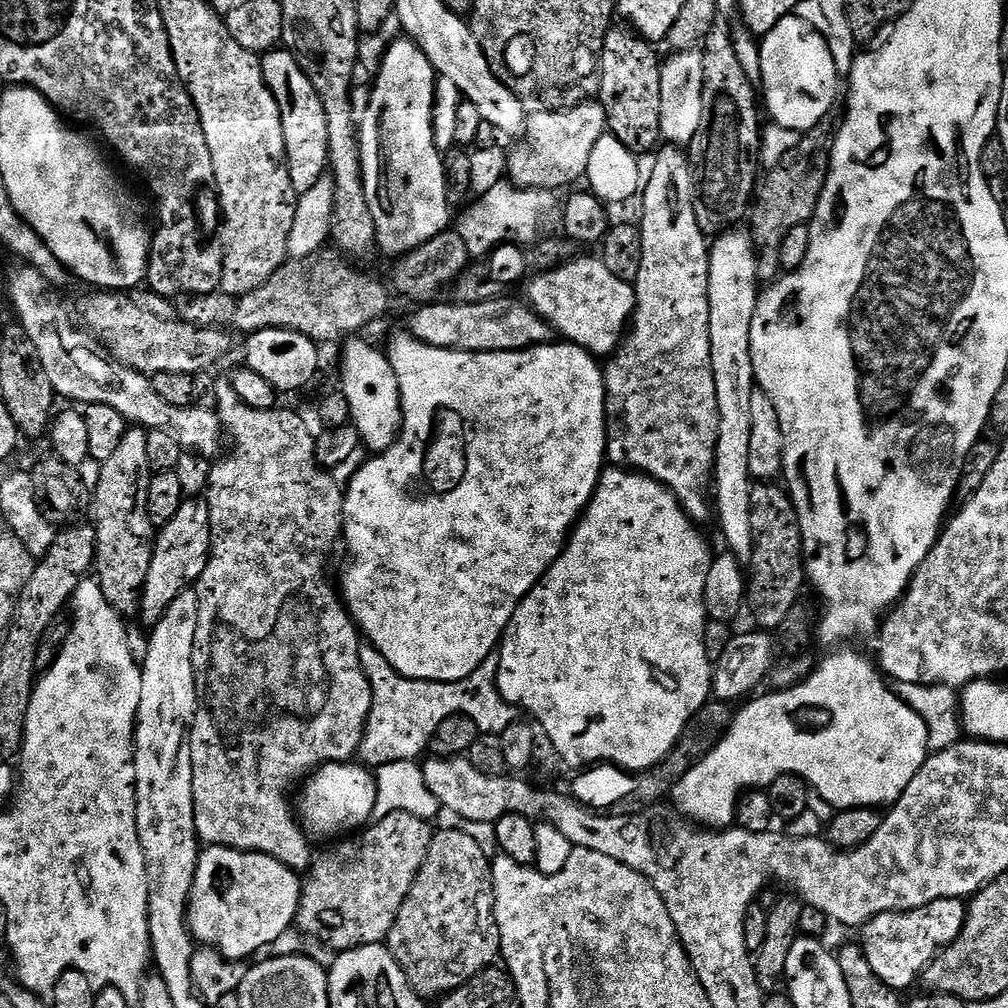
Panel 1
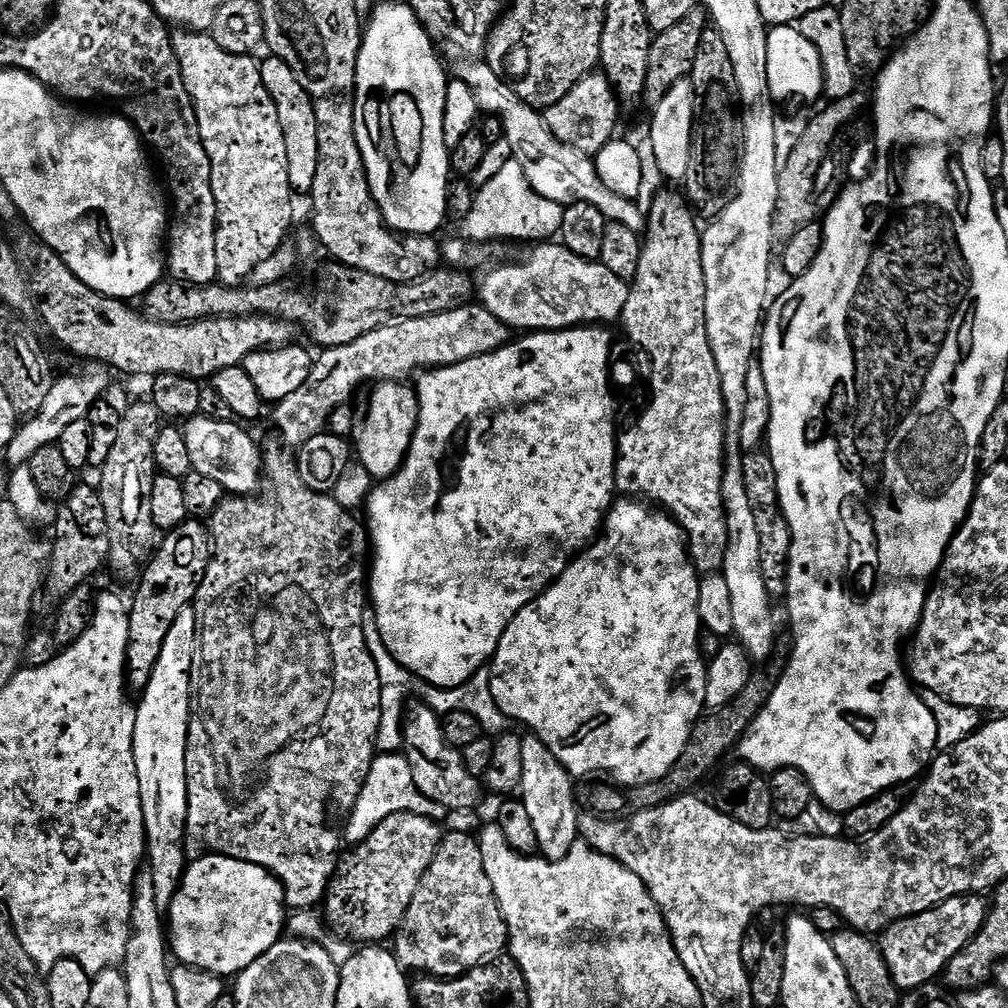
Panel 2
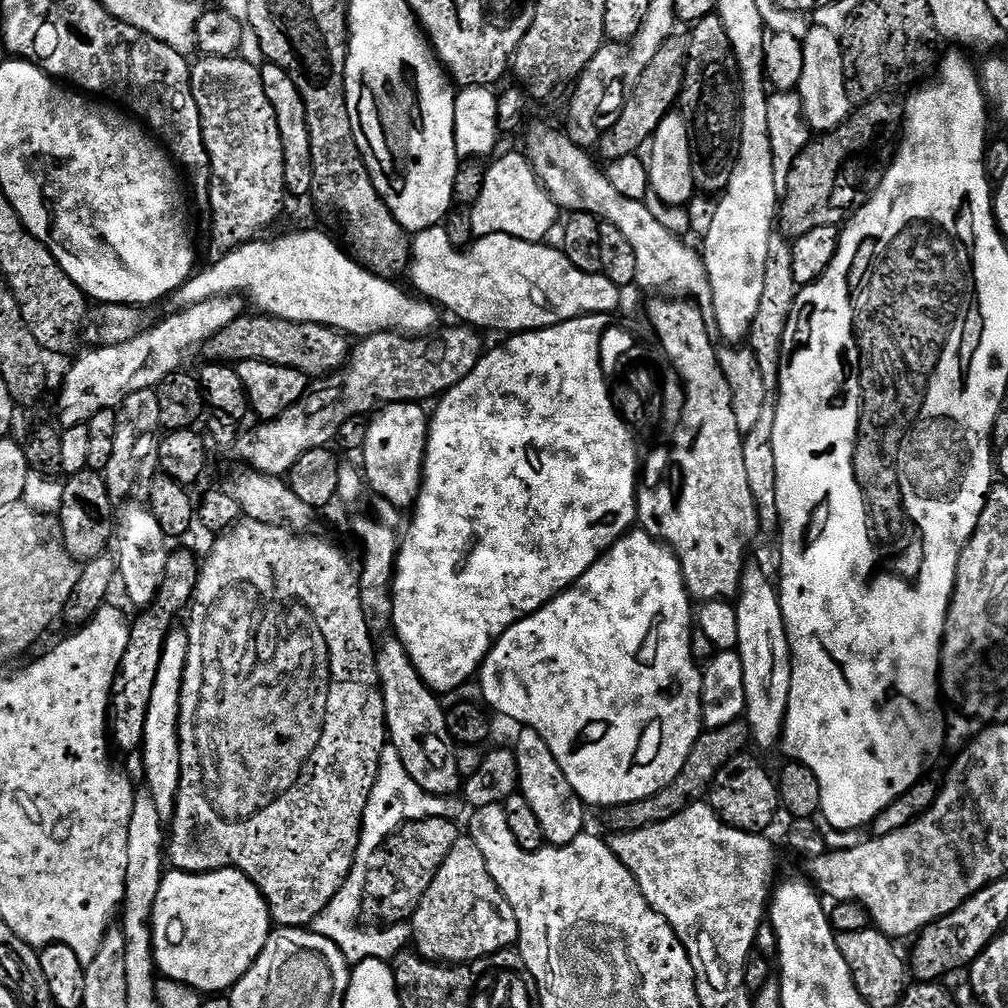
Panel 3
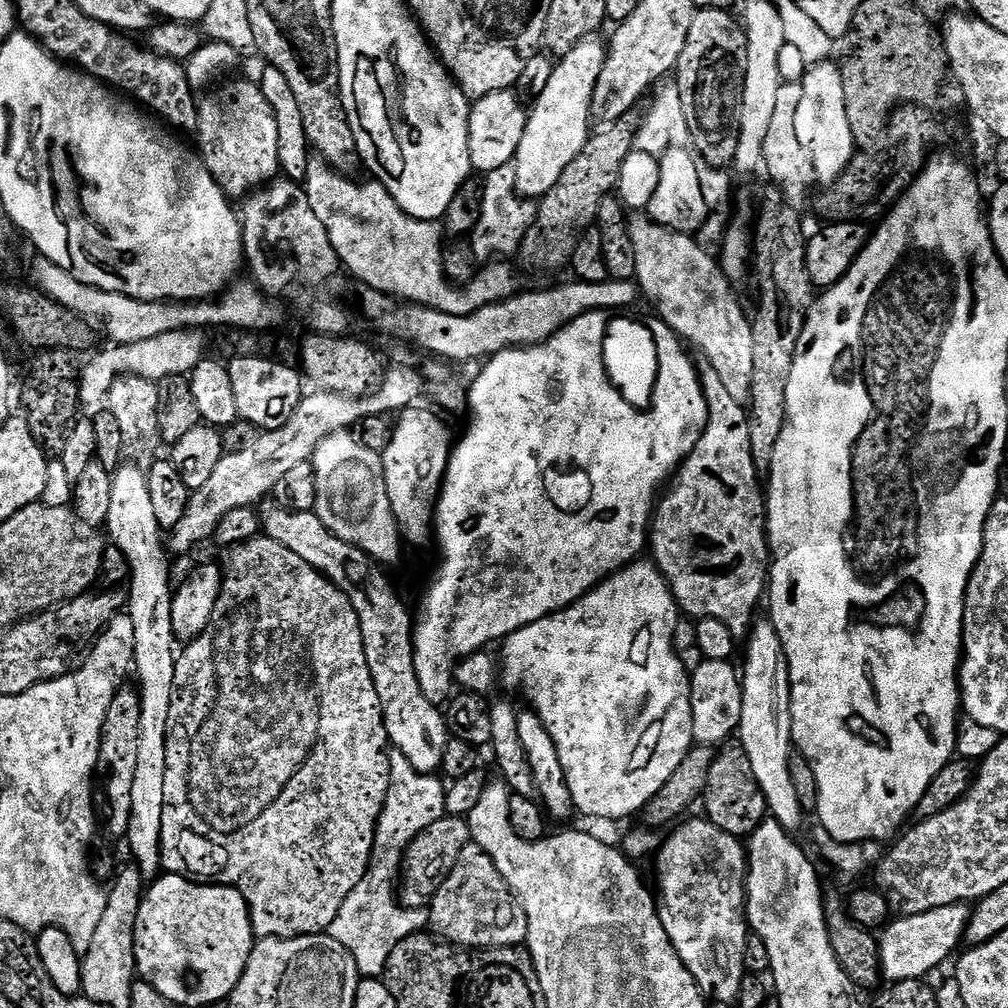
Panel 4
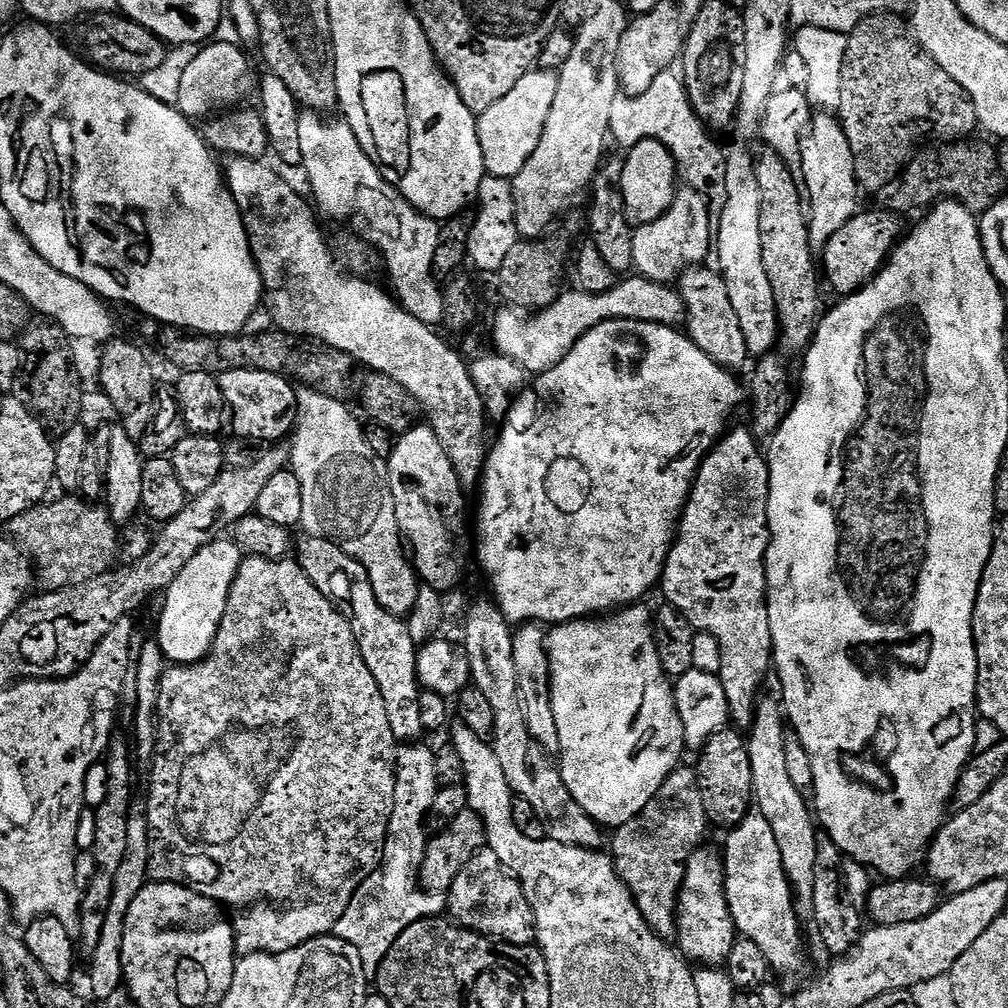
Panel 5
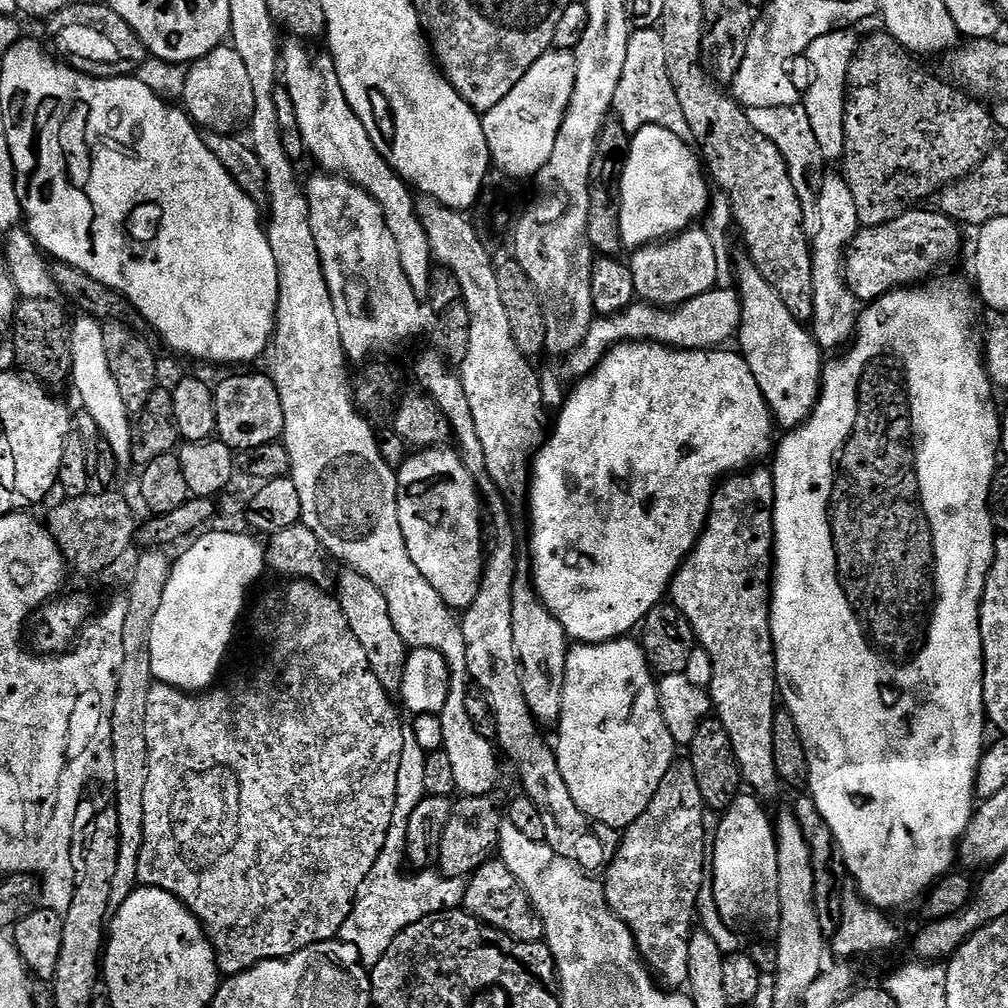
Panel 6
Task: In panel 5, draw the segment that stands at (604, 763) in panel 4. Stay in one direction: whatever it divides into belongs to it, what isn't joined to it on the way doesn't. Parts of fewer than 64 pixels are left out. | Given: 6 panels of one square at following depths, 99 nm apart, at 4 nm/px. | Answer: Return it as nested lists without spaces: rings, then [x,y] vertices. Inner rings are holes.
[[[625,606],[603,618],[585,618],[572,620],[569,624],[555,625],[547,633],[548,661],[550,662],[550,682],[552,683],[552,706],[554,708],[554,722],[558,722],[558,767],[561,778],[566,782],[566,790],[582,806],[589,821],[605,824],[608,830],[621,828],[630,818],[634,818],[658,794],[662,782],[681,763],[680,755],[686,752],[684,747],[684,731],[682,718],[678,718],[678,706],[673,681],[664,672],[662,662],[658,658],[656,649],[656,633],[654,631],[654,612],[650,607]]]

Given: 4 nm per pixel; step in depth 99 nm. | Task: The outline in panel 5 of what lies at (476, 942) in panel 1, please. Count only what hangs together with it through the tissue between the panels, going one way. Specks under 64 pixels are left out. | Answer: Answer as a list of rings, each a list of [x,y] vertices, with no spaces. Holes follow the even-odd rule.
[[[490,847],[475,852],[462,866],[458,878],[446,894],[446,912],[462,928],[469,928],[480,936],[499,940],[505,944],[531,945],[536,939],[534,910],[519,880],[504,867],[503,862]]]

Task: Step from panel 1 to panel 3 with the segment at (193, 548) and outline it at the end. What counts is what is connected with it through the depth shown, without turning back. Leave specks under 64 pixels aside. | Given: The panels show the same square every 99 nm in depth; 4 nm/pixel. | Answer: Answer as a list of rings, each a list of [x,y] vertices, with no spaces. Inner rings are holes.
[[[173,551],[166,562],[166,574],[156,598],[156,603],[151,605],[150,610],[144,610],[139,613],[137,620],[131,621],[129,630],[129,646],[126,648],[126,654],[122,657],[120,669],[118,669],[114,678],[111,707],[108,710],[107,731],[110,733],[110,740],[113,745],[116,744],[124,752],[132,752],[141,747],[144,743],[144,727],[146,726],[146,714],[150,710],[150,694],[154,694],[154,678],[158,678],[158,666],[162,662],[162,650],[168,637],[177,623],[176,615],[180,611],[187,609],[191,605],[196,594],[196,579],[200,576],[201,565],[196,564],[196,560],[188,552]]]

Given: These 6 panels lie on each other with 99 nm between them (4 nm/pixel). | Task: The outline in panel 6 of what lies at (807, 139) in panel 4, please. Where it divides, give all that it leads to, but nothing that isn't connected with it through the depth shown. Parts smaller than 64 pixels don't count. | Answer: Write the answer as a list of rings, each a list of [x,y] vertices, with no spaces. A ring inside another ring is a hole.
[[[843,175],[828,176],[814,196],[814,211],[820,219],[820,229],[811,237],[812,281],[814,282],[814,310],[810,321],[813,339],[824,352],[829,352],[853,337],[858,319],[858,301],[846,282],[844,255],[862,225],[858,206],[850,194],[850,186]],[[857,307],[857,308],[856,308]]]

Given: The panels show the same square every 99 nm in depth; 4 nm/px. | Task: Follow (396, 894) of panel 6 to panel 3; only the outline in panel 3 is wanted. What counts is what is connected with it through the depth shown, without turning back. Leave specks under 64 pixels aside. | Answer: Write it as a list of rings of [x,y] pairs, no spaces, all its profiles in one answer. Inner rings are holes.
[[[391,746],[384,747],[380,759],[380,773],[374,782],[374,790],[370,790],[370,798],[364,811],[364,829],[360,832],[360,852],[364,854],[368,851],[376,852],[379,848],[381,851],[389,838],[395,836],[405,824],[415,820],[455,817],[457,815],[455,813],[456,802],[455,799],[446,796],[435,796],[426,790],[422,790],[422,786],[418,786],[418,782],[414,782],[414,778],[410,778],[410,774],[406,774],[406,766],[402,766],[402,758],[398,754],[398,750]],[[357,866],[352,869],[348,881],[341,886],[338,894],[334,894],[326,910],[322,910],[322,914],[318,914],[318,918],[314,918],[310,925],[311,931],[317,932],[322,938],[330,938],[330,942],[334,942],[338,950],[342,950],[342,954],[352,966],[360,964],[363,960],[391,962],[412,944],[412,929],[407,923],[376,926],[380,928],[363,928],[360,925],[360,912],[365,911],[364,887],[367,886],[369,877],[369,873],[363,872],[362,868]]]

